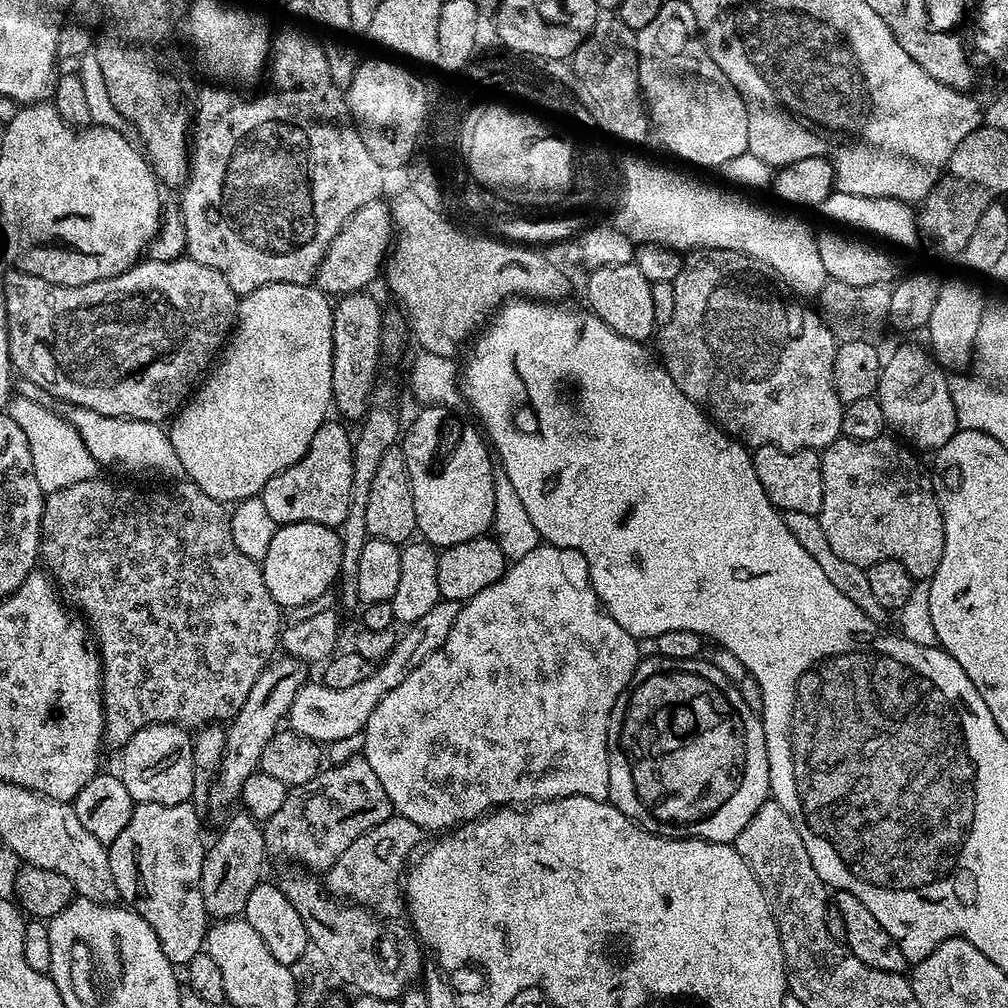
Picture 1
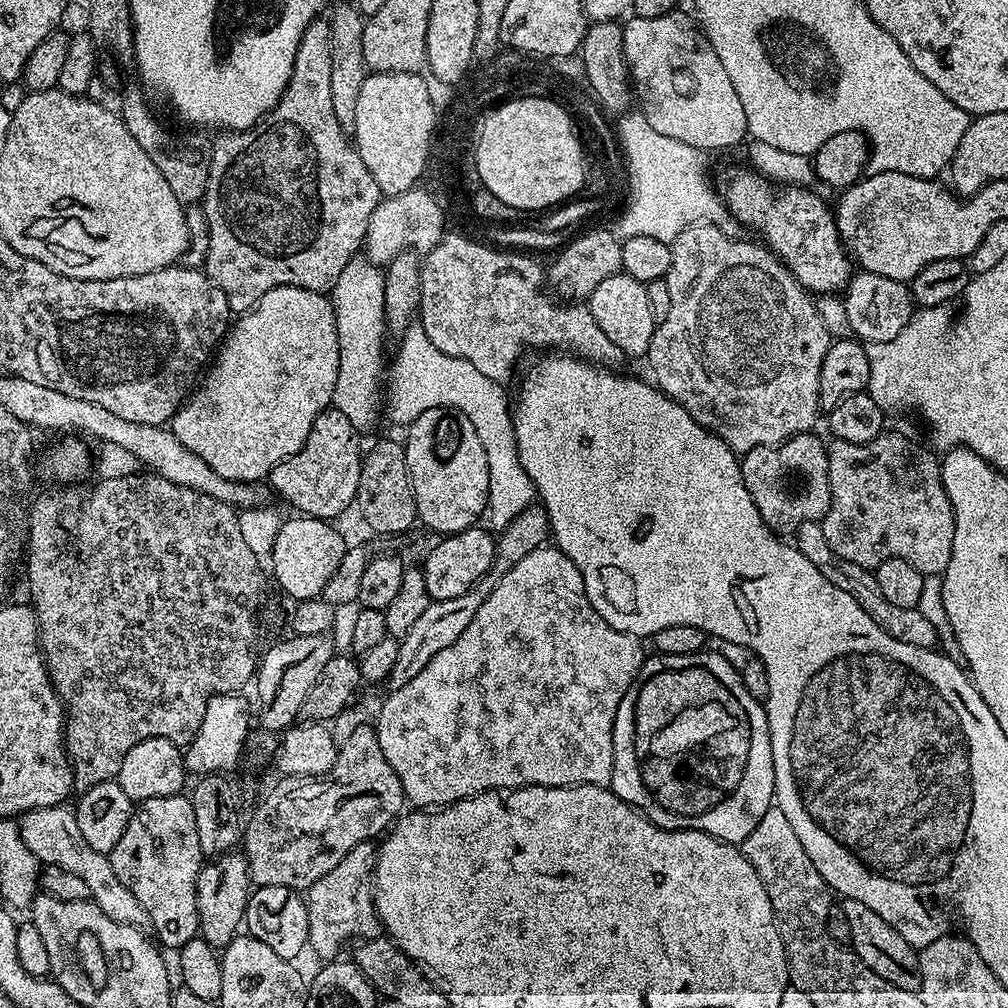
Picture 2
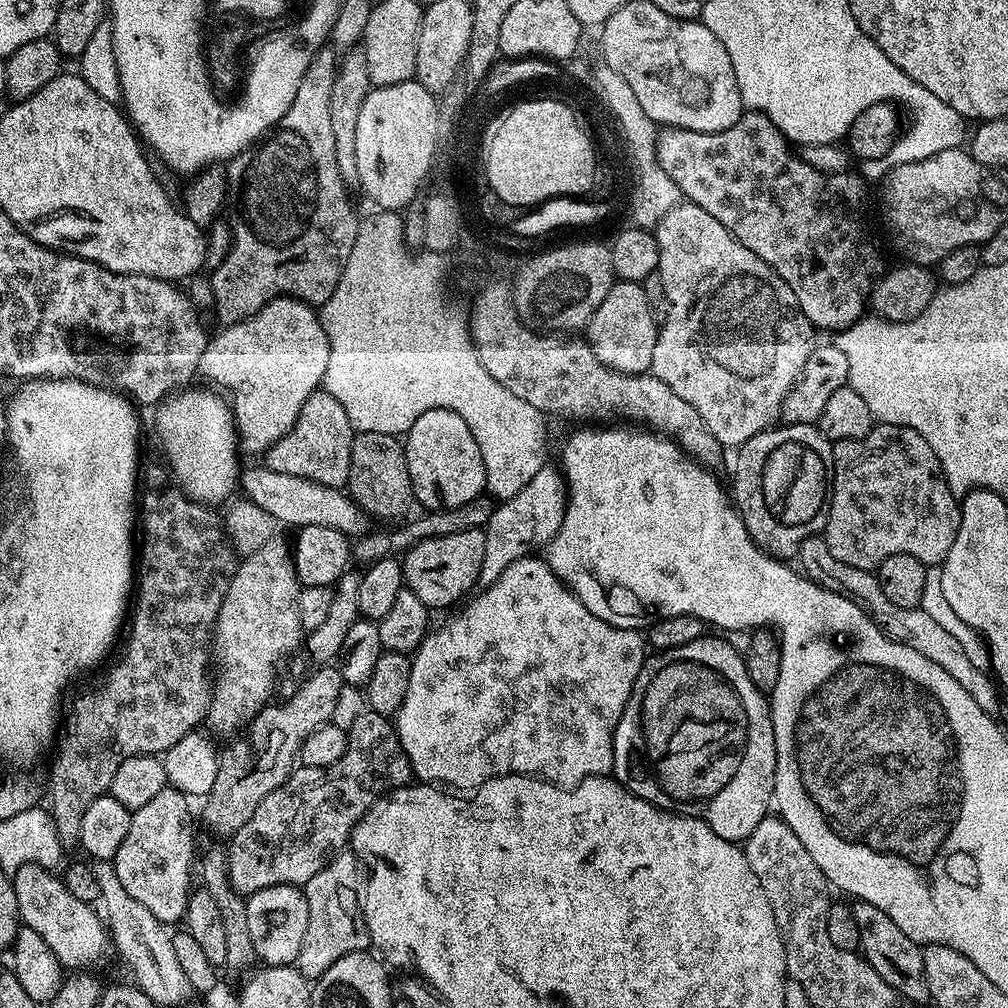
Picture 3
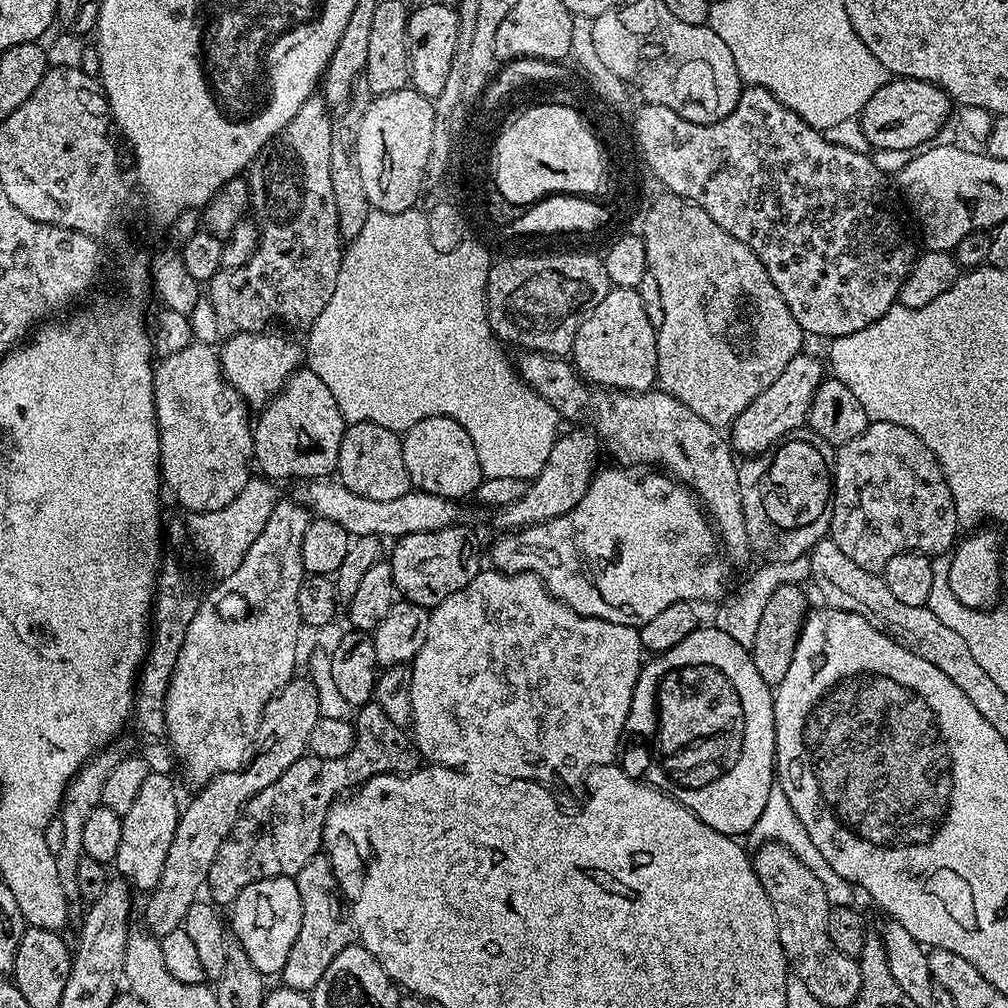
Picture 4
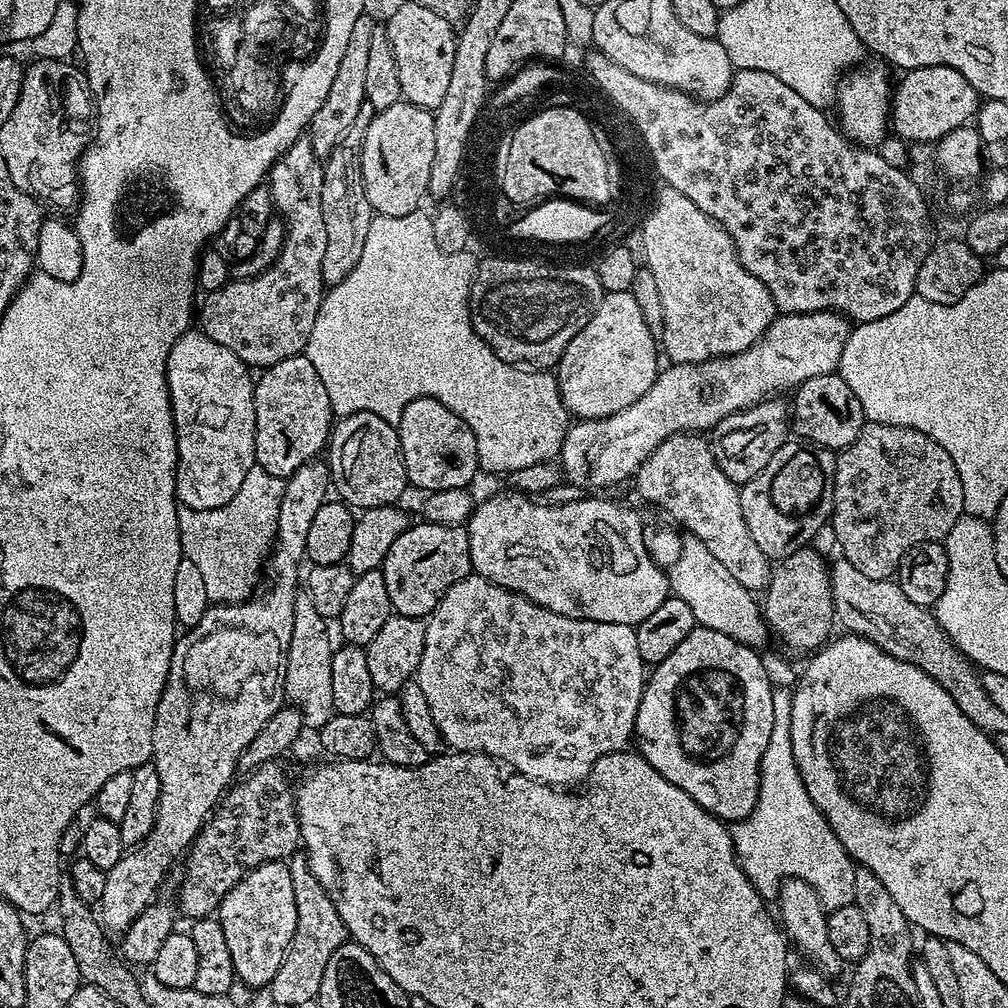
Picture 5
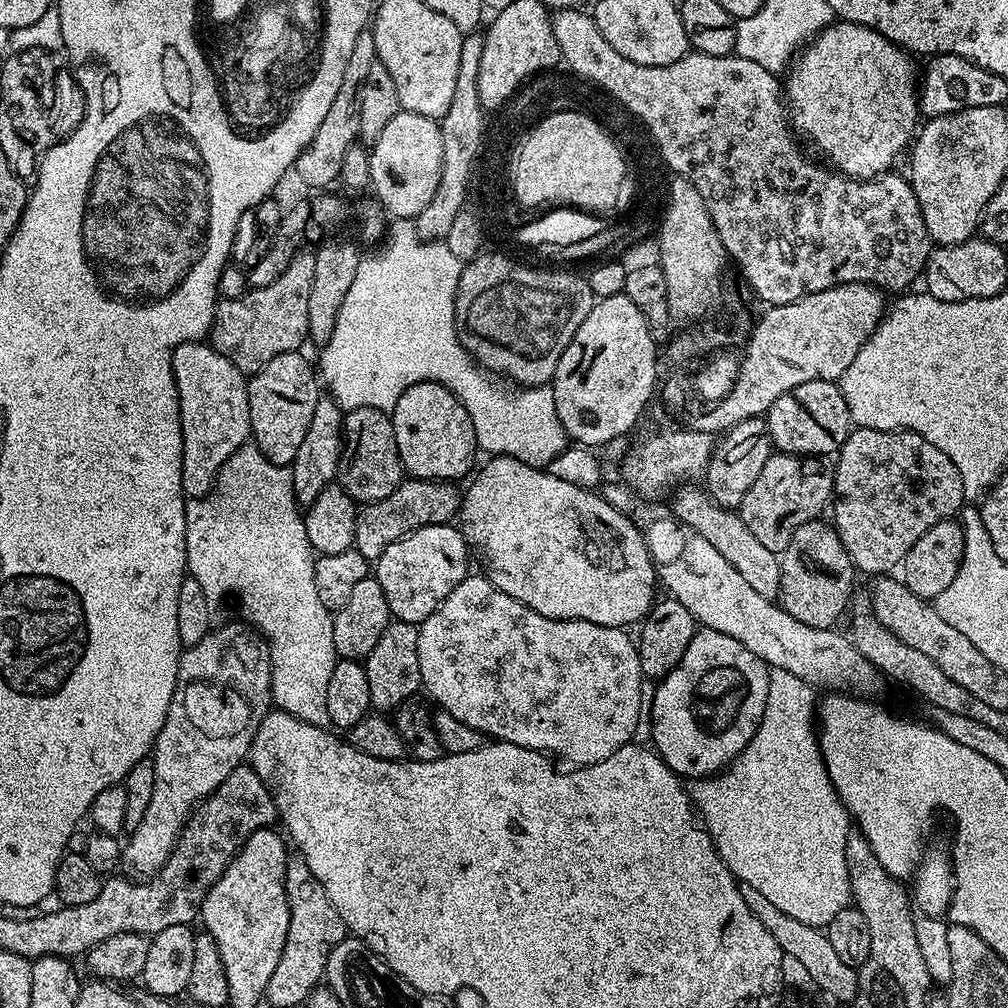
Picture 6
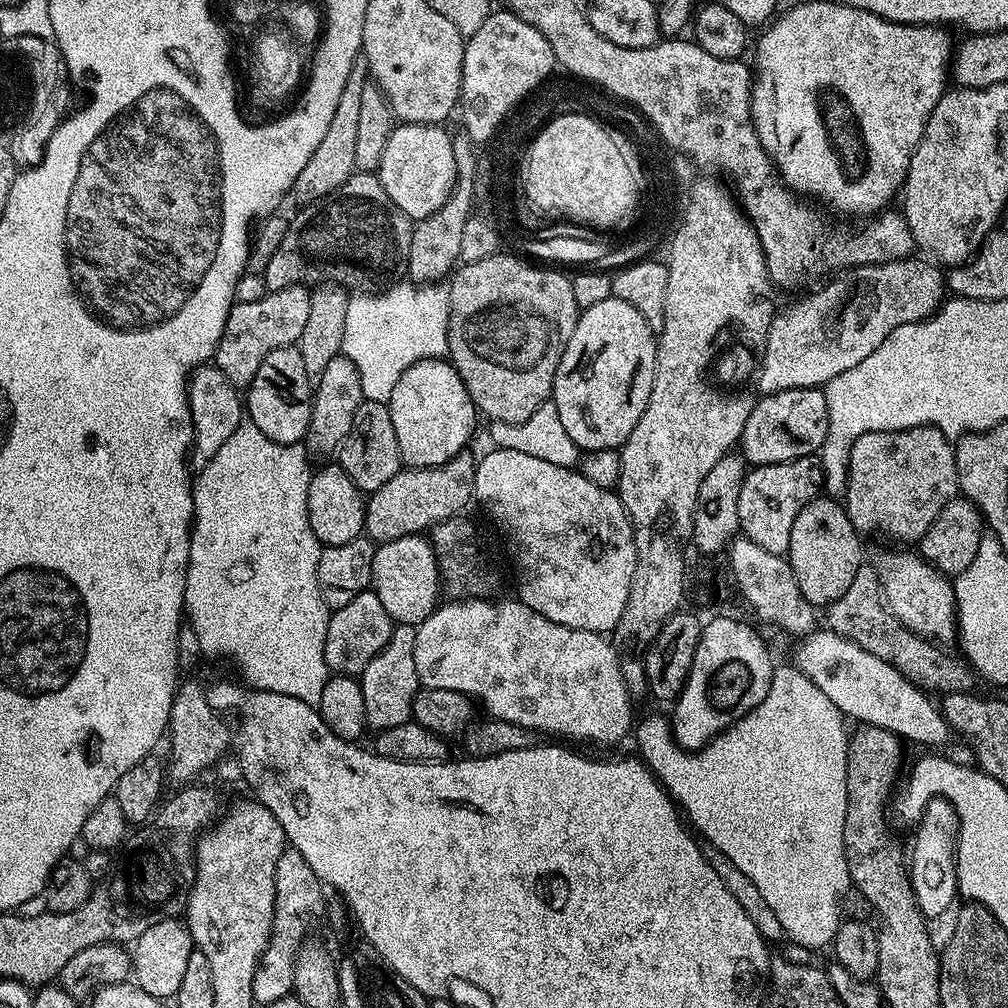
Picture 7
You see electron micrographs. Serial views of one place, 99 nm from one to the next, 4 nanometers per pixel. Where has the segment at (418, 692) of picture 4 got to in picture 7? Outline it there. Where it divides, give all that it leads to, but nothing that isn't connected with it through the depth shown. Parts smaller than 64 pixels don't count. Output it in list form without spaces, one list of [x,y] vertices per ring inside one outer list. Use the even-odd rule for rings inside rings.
[[[464,598],[449,599],[449,604],[441,603],[433,612],[428,615],[424,621],[416,625],[416,637],[414,638],[414,666],[418,670],[418,678],[421,685],[425,688],[437,688],[438,690],[454,690],[461,692],[462,695],[471,698],[485,708],[489,717],[510,722],[514,726],[527,728],[533,734],[539,732],[549,732],[549,737],[560,738],[556,736],[565,736],[568,740],[593,740],[596,744],[616,744],[624,735],[631,733],[634,728],[634,719],[632,720],[632,703],[634,697],[628,691],[624,681],[624,665],[622,656],[616,653],[614,645],[608,641],[607,635],[590,630],[578,630],[570,626],[562,626],[558,622],[550,622],[542,614],[530,610],[518,598],[512,600],[500,600],[495,604],[492,598]]]

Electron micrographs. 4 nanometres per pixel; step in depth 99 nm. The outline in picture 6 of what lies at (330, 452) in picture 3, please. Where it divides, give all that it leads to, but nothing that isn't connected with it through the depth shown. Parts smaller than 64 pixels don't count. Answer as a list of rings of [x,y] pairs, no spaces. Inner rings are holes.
[[[299,351],[278,354],[271,362],[266,362],[260,372],[248,380],[248,401],[250,402],[251,439],[257,448],[270,458],[270,462],[291,465],[306,430],[310,430],[310,418],[322,397],[322,384],[317,369],[300,356]]]

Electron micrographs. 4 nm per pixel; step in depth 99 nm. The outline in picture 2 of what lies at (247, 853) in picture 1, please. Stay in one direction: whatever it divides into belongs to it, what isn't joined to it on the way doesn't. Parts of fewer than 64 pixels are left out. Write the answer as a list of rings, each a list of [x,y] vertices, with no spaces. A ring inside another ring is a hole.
[[[233,850],[205,863],[196,879],[199,939],[205,940],[214,949],[225,948],[245,923],[244,909],[248,907],[249,895],[248,860],[244,857],[243,851]]]

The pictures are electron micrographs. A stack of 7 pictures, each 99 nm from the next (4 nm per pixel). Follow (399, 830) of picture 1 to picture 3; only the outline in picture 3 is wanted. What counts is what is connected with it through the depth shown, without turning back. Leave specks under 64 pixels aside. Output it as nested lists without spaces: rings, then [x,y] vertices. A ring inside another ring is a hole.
[[[333,855],[325,868],[318,870],[314,878],[310,878],[302,885],[308,921],[306,935],[302,937],[302,948],[298,950],[295,967],[300,969],[304,979],[309,982],[314,982],[322,974],[326,974],[326,970],[330,970],[330,966],[334,966],[338,958],[346,954],[363,952],[372,943],[364,925],[364,914],[357,889],[355,892],[351,888],[351,884],[356,880],[357,857],[344,855]]]

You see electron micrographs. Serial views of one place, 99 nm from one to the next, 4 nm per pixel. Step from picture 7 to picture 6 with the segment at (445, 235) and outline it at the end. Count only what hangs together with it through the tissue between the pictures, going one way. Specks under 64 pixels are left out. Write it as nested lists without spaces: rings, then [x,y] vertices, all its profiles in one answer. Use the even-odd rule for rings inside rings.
[[[480,34],[465,35],[462,42],[462,58],[458,58],[454,99],[450,101],[450,110],[446,110],[446,114],[438,121],[442,130],[442,178],[438,178],[438,190],[434,190],[434,198],[430,198],[426,210],[414,217],[416,232],[423,240],[443,241],[444,236],[450,234],[450,228],[456,225],[458,212],[463,208],[467,178],[472,175],[474,153],[477,152],[477,141],[480,141],[477,76],[478,65],[482,62],[483,45],[484,37]]]

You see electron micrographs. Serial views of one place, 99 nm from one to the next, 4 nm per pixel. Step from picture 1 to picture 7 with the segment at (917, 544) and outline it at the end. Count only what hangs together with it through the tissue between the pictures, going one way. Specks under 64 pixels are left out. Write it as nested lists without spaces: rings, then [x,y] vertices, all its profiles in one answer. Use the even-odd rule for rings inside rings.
[[[907,428],[897,432],[862,434],[852,444],[848,459],[848,495],[842,503],[857,532],[881,532],[892,540],[919,541],[930,530],[934,518],[942,514],[942,506],[957,499],[960,492],[958,466],[953,441],[936,428]]]

